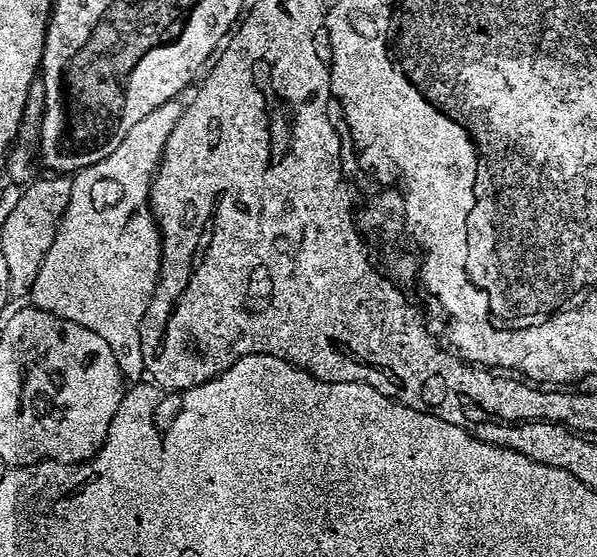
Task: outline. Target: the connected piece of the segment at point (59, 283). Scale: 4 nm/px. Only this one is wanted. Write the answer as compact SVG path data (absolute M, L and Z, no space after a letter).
M179 99L167 100L162 106L158 106L158 110L150 110L150 114L146 114L146 118L134 122L134 126L130 126L130 130L126 130L126 138L122 138L122 143L110 154L106 154L106 158L102 158L102 162L94 162L90 166L80 169L71 177L70 202L62 214L60 223L56 226L54 242L50 246L50 250L38 270L38 278L34 278L34 286L30 290L30 300L35 307L44 308L47 312L58 314L70 322L78 322L78 326L86 326L86 330L94 330L94 334L99 334L105 340L106 346L110 346L110 350L114 354L114 362L118 362L120 373L128 382L140 382L143 381L140 379L145 379L146 376L140 332L146 310L152 306L152 296L158 290L156 283L160 277L160 245L162 243L160 229L148 202L148 191L152 189L152 178L156 175L156 168L160 165L160 155L164 149L166 138L170 134L170 130L174 130L178 118L182 118L184 113L185 105L180 103Z

